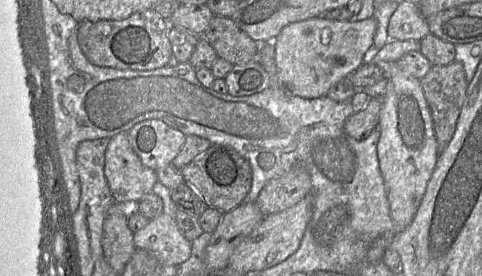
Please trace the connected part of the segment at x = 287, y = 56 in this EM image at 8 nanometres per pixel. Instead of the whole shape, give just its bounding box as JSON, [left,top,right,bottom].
[273,16,377,99]

